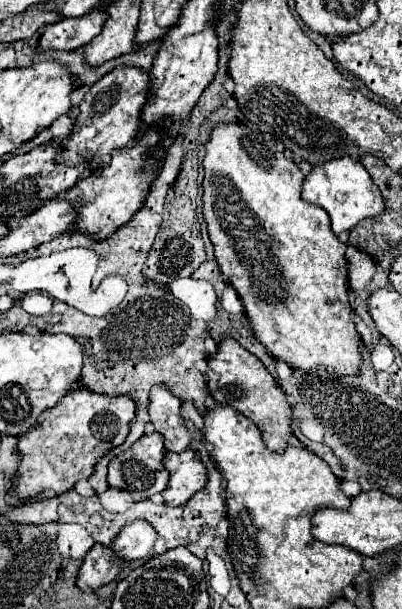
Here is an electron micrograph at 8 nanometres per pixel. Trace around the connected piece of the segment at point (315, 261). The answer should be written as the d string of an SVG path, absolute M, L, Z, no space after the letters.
M234 121L234 123L216 123L208 143L206 143L206 157L204 157L204 219L208 225L208 237L214 245L214 257L220 265L222 277L236 289L238 297L242 299L246 317L250 321L250 329L254 331L254 335L258 337L258 341L266 347L266 351L274 357L274 359L282 359L284 363L288 363L290 367L302 369L302 371L310 371L318 365L324 365L324 369L338 373L338 375L352 375L358 373L362 357L360 357L360 335L356 331L354 321L350 319L352 307L350 307L350 299L348 299L348 271L346 271L346 245L330 231L330 217L328 213L314 205L314 203L306 203L300 193L302 193L302 181L304 175L298 169L298 165L292 159L284 157L284 151L280 145L276 145L272 139L264 137L256 127L252 127L250 123L242 123L242 121Z

